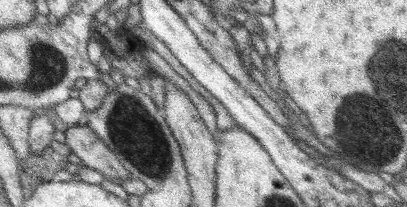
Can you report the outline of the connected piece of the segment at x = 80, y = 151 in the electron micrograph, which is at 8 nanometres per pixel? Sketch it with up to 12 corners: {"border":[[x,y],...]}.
{"border":[[88,125],[68,127],[82,166],[121,184],[133,178]]}

